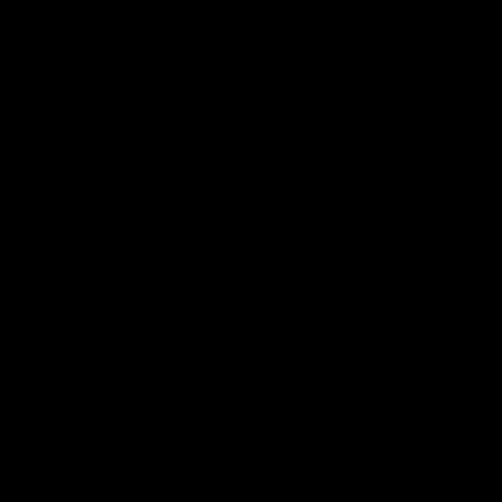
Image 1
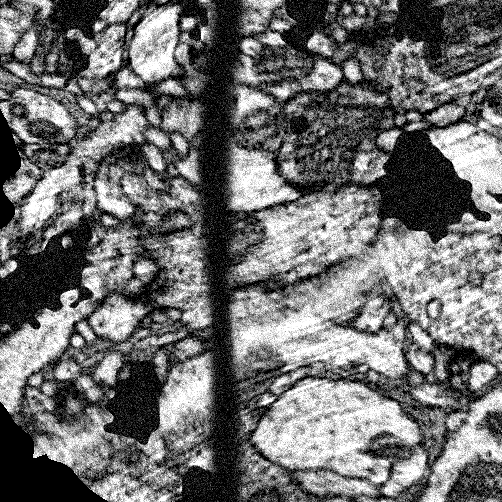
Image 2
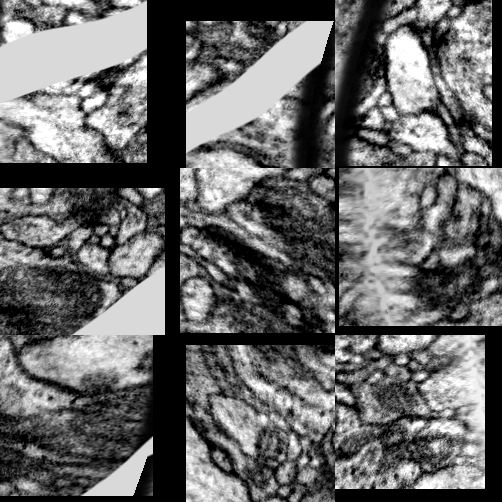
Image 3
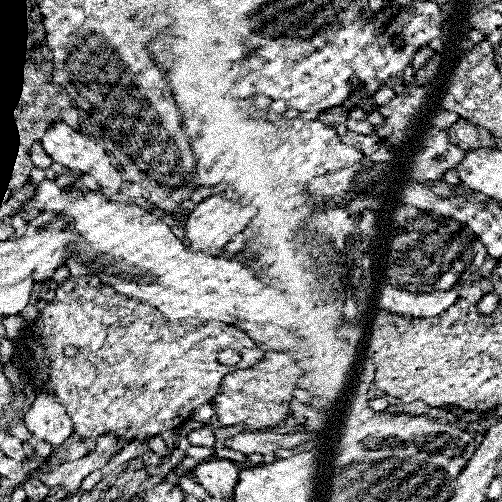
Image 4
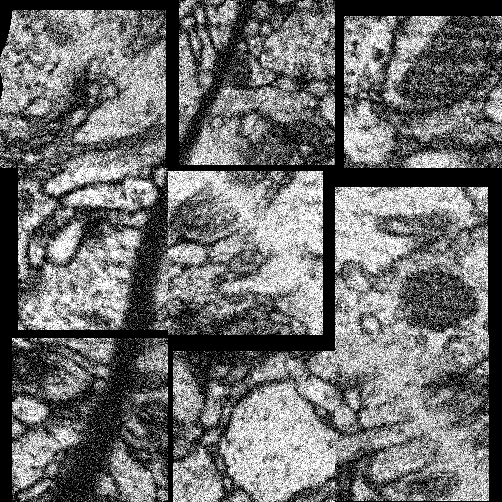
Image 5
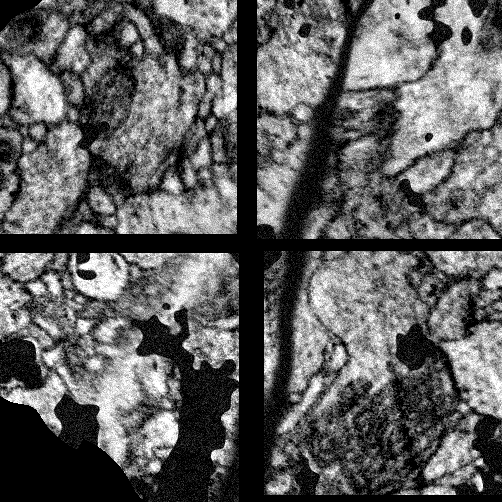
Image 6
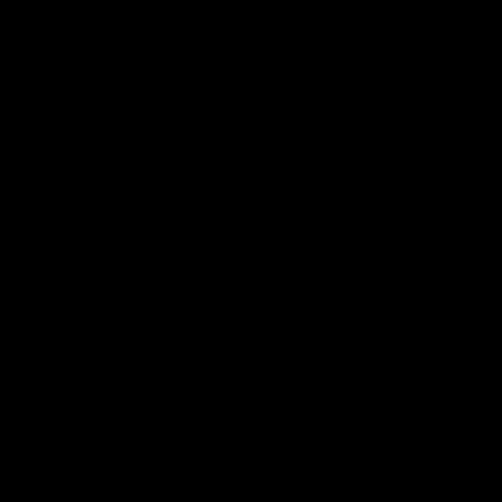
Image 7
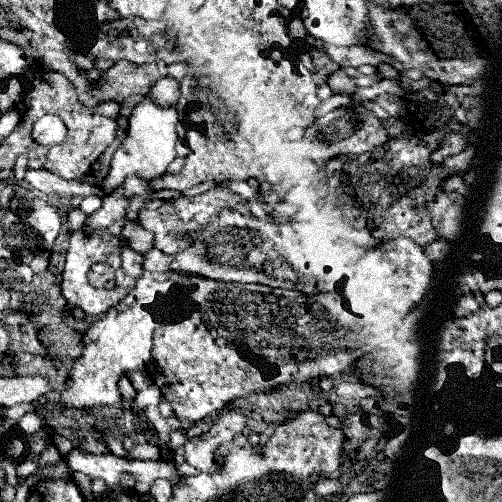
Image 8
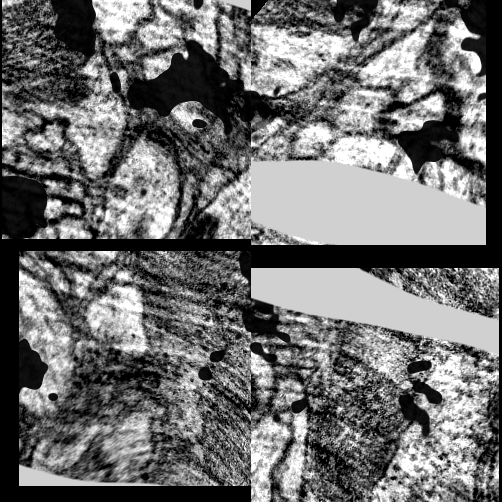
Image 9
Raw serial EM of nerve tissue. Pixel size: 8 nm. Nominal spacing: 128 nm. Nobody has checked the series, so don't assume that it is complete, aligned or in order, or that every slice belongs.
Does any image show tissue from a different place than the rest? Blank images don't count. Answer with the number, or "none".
9

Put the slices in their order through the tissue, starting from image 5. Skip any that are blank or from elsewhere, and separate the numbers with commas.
5, 4, 6, 2, 8, 3

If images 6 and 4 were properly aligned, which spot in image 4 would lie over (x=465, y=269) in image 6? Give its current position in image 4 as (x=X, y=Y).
(x=263, y=406)

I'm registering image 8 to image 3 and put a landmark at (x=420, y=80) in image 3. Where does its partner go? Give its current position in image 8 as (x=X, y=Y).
(x=148, y=133)

